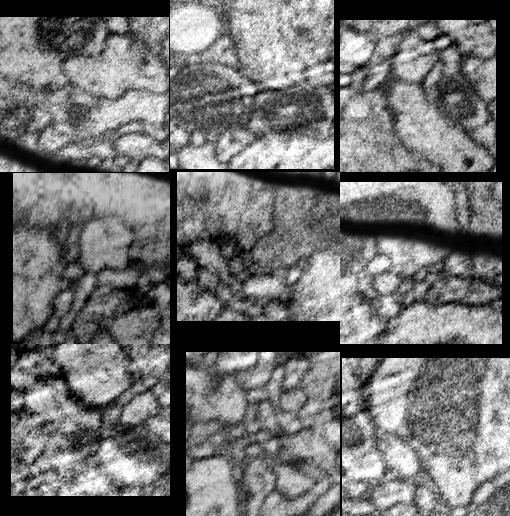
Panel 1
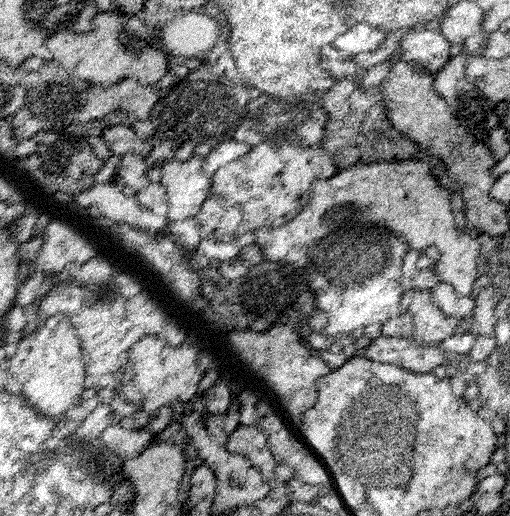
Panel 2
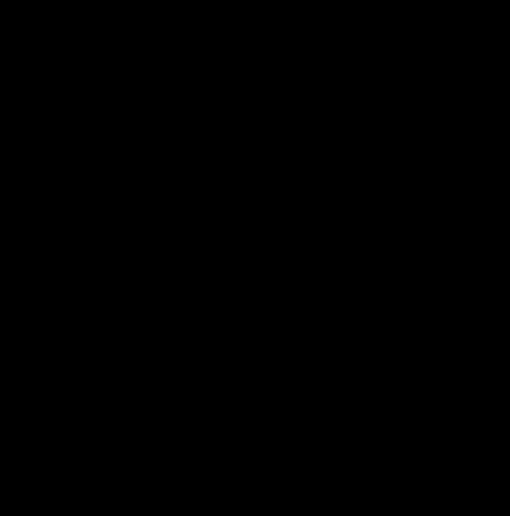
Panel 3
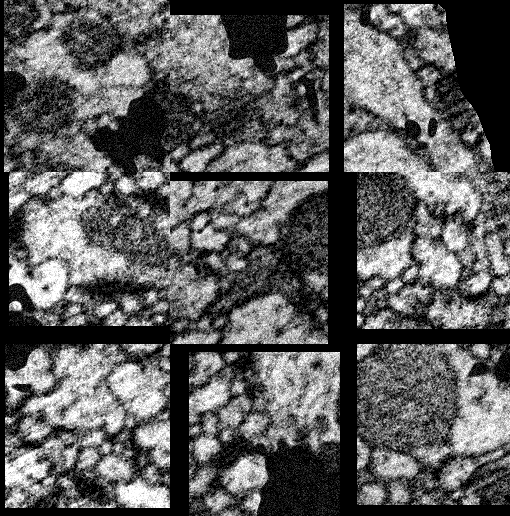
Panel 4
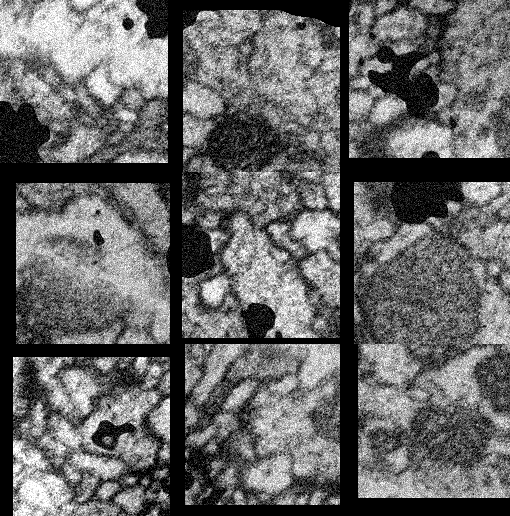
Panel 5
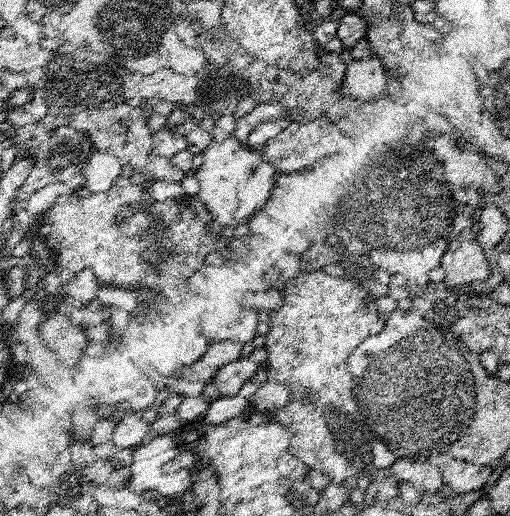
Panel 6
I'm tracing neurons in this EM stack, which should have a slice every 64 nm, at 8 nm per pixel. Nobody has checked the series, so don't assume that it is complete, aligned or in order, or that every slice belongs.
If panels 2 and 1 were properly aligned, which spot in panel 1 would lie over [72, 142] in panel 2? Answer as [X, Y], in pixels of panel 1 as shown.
[92, 159]

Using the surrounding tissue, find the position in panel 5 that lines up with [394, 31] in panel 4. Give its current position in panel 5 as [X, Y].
[297, 255]

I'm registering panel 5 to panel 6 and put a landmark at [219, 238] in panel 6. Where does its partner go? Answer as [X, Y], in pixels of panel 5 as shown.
[60, 102]

